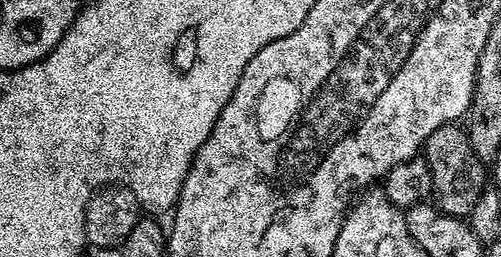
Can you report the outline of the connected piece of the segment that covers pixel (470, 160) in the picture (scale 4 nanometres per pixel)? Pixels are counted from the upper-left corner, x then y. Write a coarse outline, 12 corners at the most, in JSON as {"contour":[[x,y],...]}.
{"contour":[[455,122],[424,144],[432,195],[446,216],[470,217],[485,165]]}

